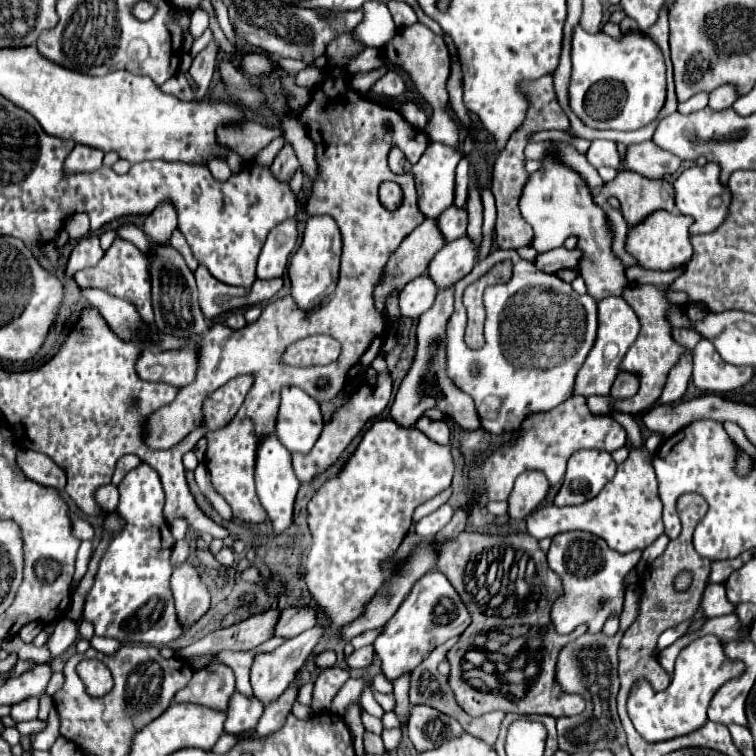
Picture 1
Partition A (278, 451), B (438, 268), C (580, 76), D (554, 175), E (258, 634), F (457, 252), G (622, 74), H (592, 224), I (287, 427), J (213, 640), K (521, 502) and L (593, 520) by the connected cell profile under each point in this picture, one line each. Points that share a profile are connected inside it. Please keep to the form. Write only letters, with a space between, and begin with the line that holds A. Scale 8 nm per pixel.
A
B F
C G
D H
E J
I
K
L

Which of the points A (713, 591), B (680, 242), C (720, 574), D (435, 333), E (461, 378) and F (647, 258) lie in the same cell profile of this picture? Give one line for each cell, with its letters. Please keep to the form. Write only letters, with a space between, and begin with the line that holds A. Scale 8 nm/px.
A
B F
C
D
E

